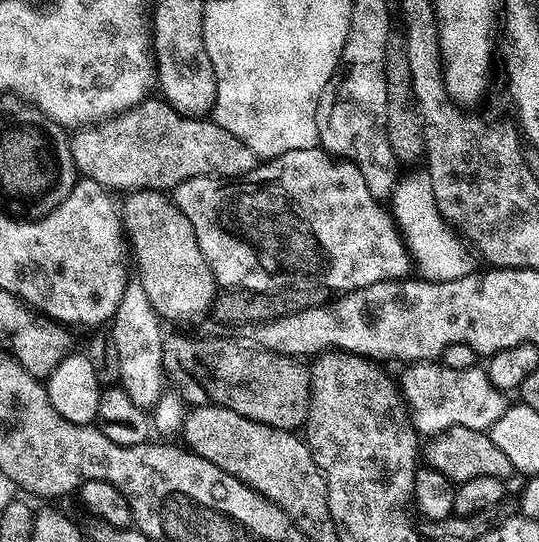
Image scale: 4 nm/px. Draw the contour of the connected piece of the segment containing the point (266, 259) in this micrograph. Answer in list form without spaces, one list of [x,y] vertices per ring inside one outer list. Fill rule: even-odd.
[[[302,148],[280,154],[277,158],[261,161],[249,174],[245,174],[239,180],[191,178],[176,186],[174,201],[182,216],[190,220],[190,228],[194,228],[194,236],[198,236],[198,248],[202,248],[202,256],[206,256],[217,283],[229,290],[251,290],[257,294],[267,294],[283,292],[289,288],[325,286],[330,292],[347,292],[379,282],[403,280],[409,277],[411,270],[408,269],[414,266],[414,259],[391,209],[370,192],[370,188],[366,186],[366,176],[362,176],[360,169],[352,162],[333,156],[323,148]]]

